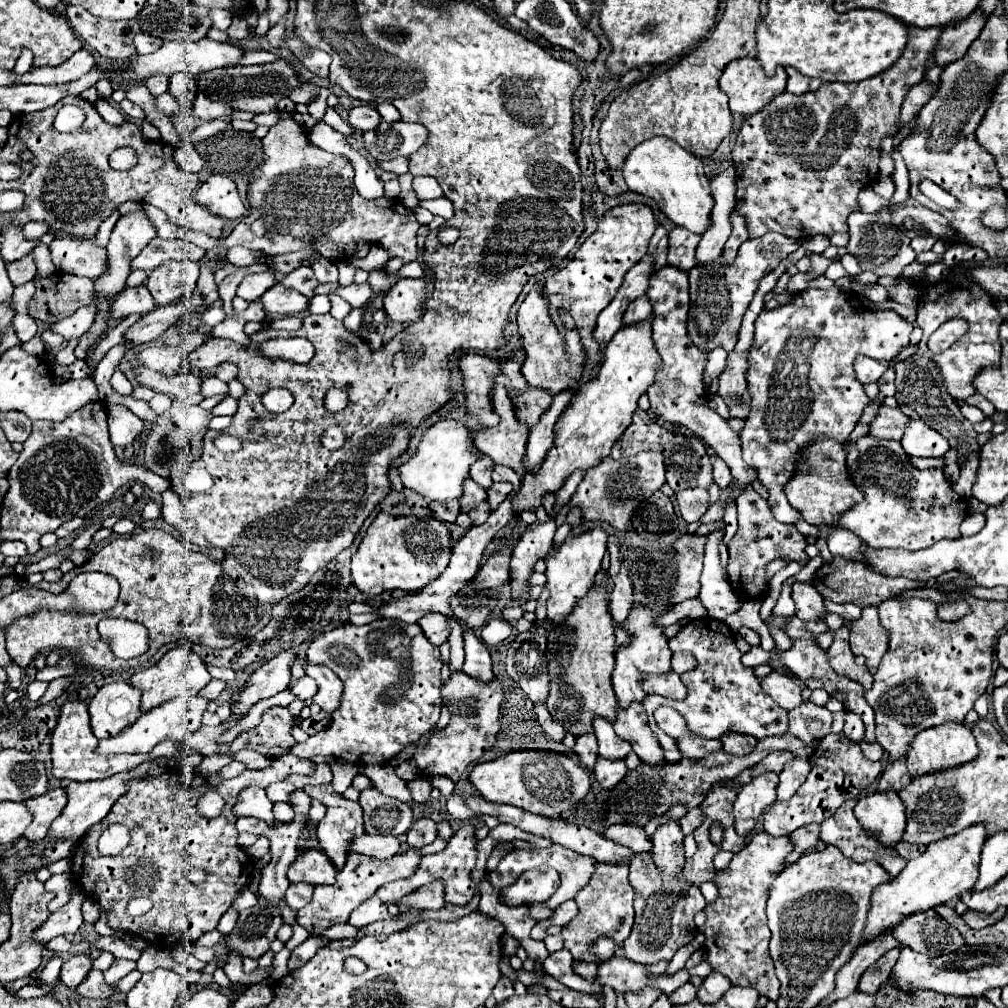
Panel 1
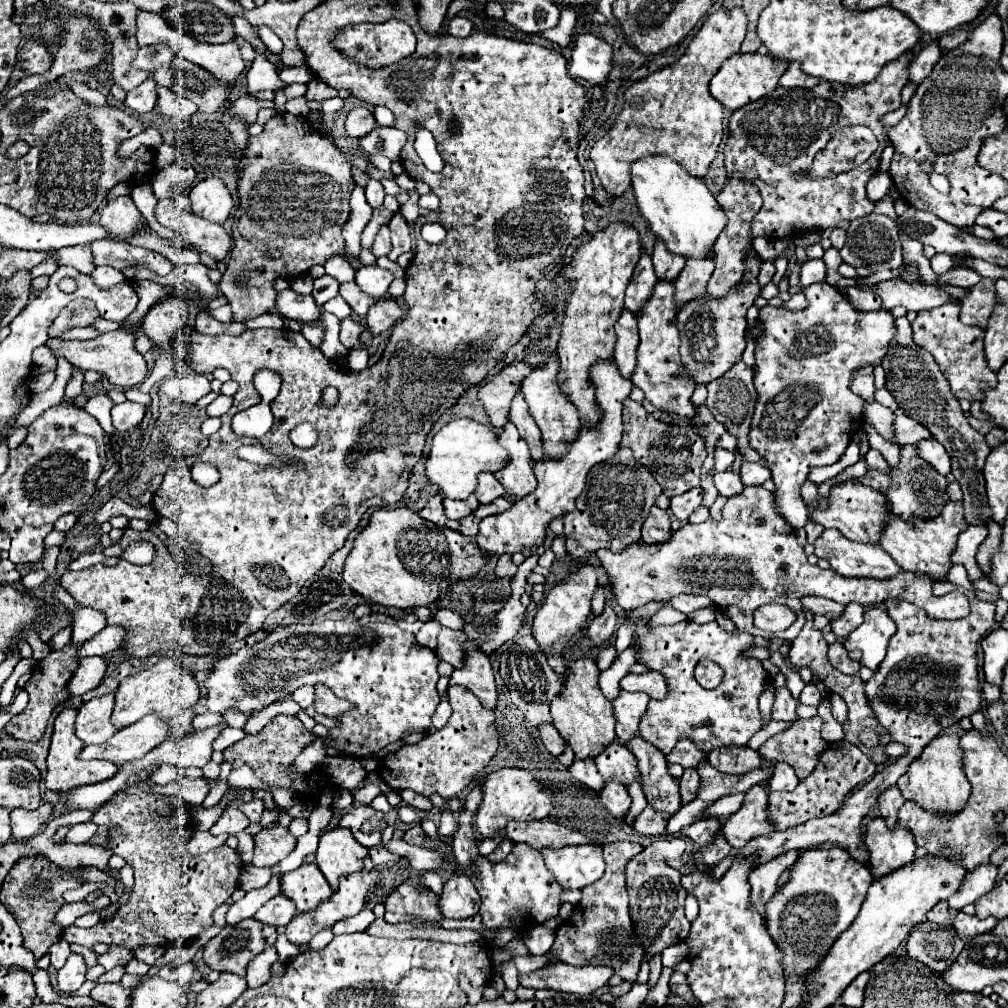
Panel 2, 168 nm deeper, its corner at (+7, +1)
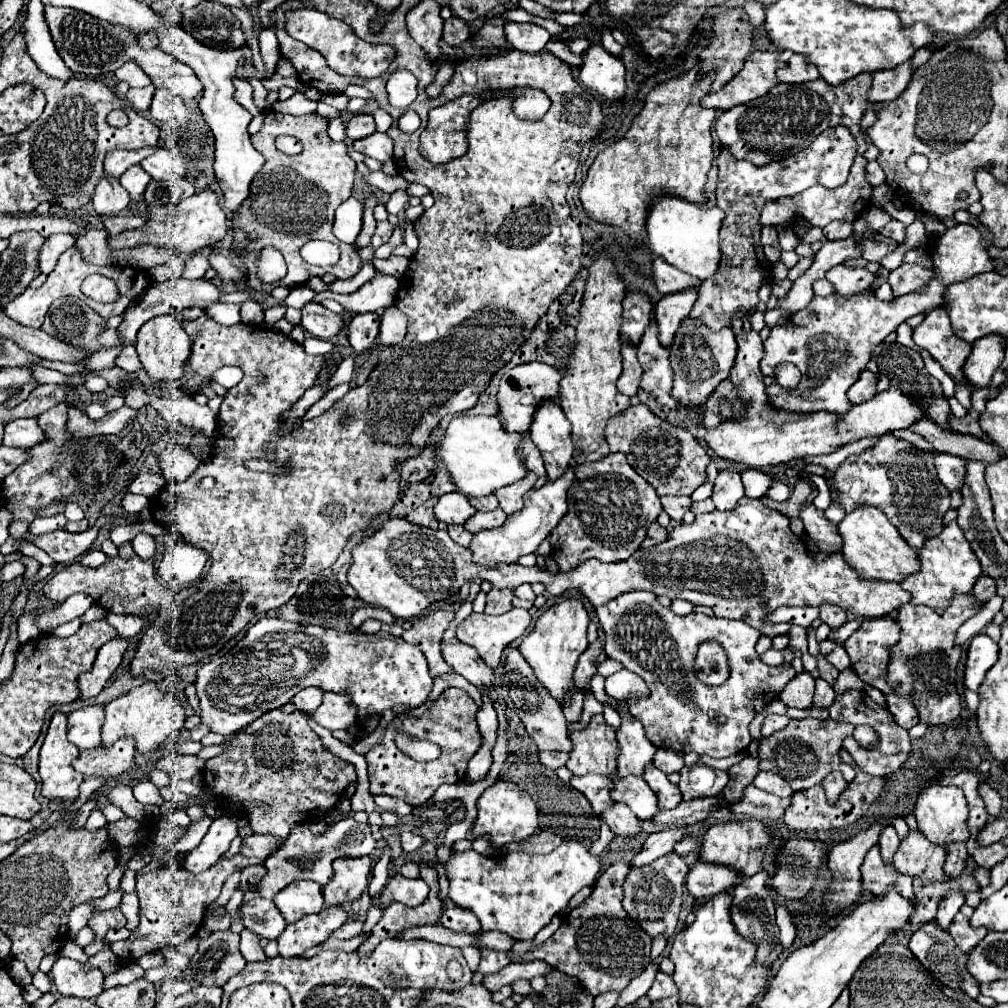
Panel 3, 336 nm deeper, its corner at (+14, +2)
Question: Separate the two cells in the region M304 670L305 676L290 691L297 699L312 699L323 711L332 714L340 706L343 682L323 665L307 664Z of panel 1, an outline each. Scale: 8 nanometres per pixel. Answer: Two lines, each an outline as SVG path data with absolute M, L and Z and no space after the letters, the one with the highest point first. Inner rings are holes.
M307 664L304 670L318 685L318 691L312 698L313 702L323 711L332 714L340 706L344 691L343 682L331 669L323 665Z
M305 674L302 678L297 680L290 691L295 695L297 699L305 701L306 699L312 699L318 691L318 685L312 677L308 677Z

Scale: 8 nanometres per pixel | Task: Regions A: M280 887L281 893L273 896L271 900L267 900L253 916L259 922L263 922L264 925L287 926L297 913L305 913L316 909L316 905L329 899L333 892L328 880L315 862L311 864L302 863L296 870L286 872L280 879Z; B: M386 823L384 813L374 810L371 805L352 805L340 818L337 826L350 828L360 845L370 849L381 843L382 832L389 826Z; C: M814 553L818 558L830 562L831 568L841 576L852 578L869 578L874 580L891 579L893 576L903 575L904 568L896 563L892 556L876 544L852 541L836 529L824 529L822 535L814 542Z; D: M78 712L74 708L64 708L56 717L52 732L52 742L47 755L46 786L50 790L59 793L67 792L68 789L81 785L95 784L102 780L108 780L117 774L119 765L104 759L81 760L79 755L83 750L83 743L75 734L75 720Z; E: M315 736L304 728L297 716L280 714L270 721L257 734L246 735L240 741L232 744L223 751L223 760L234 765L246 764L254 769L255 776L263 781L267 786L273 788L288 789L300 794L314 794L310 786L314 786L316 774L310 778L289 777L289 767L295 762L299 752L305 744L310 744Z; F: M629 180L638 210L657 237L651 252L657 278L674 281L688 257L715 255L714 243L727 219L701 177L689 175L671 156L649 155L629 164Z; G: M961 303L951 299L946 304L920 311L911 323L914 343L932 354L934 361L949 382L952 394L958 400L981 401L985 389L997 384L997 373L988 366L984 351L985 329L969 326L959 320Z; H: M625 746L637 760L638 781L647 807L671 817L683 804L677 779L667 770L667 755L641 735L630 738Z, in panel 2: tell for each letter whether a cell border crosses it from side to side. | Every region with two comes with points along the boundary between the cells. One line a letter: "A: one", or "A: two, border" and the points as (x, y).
A: two, border (281, 893), (292, 901), (298, 912)
B: one
C: one
D: one
E: one
F: two, border (657, 239), (670, 251), (679, 253), (685, 259)
G: one
H: one

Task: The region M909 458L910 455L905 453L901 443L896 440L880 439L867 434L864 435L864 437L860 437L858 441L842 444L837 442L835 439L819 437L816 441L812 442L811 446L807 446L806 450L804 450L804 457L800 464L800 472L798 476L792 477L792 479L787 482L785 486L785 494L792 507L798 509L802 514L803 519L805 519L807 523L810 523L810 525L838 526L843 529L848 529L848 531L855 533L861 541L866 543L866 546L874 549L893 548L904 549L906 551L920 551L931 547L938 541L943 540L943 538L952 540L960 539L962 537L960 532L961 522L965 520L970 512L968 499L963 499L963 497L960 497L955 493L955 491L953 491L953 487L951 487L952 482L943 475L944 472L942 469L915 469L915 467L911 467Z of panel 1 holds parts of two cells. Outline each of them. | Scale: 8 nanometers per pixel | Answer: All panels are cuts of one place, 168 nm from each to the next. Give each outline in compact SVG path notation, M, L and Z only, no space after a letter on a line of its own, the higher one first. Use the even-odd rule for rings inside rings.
M869 434L858 441L844 443L848 473L854 485L864 488L864 498L859 504L841 514L838 527L848 529L861 539L866 546L874 549L904 549L920 551L944 539L960 539L961 522L968 516L968 499L963 499L951 487L952 482L945 477L942 469L927 470L911 467L910 455L905 453L899 441L880 439Z
M819 437L804 450L798 476L787 482L785 494L788 501L810 525L836 527L842 513L863 501L864 488L854 485L851 480L846 457L844 444L828 437Z

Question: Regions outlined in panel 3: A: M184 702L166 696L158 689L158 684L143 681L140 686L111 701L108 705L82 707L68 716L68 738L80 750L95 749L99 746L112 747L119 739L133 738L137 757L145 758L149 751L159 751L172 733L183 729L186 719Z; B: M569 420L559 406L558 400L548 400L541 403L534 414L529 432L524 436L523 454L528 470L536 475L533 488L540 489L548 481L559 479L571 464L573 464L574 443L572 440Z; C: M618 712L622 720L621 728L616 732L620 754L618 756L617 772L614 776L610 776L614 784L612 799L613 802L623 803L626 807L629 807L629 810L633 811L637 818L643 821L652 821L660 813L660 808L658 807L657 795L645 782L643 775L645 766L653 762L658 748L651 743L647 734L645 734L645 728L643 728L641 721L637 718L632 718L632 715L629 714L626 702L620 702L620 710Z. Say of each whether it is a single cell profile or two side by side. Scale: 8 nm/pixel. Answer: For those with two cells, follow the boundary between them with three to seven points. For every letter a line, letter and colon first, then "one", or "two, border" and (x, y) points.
A: two, border (104, 706), (104, 718), (101, 725), (102, 745)
B: two, border (528, 432), (530, 440), (542, 456), (548, 479)
C: two, border (615, 775), (619, 778), (628, 775), (642, 776)

